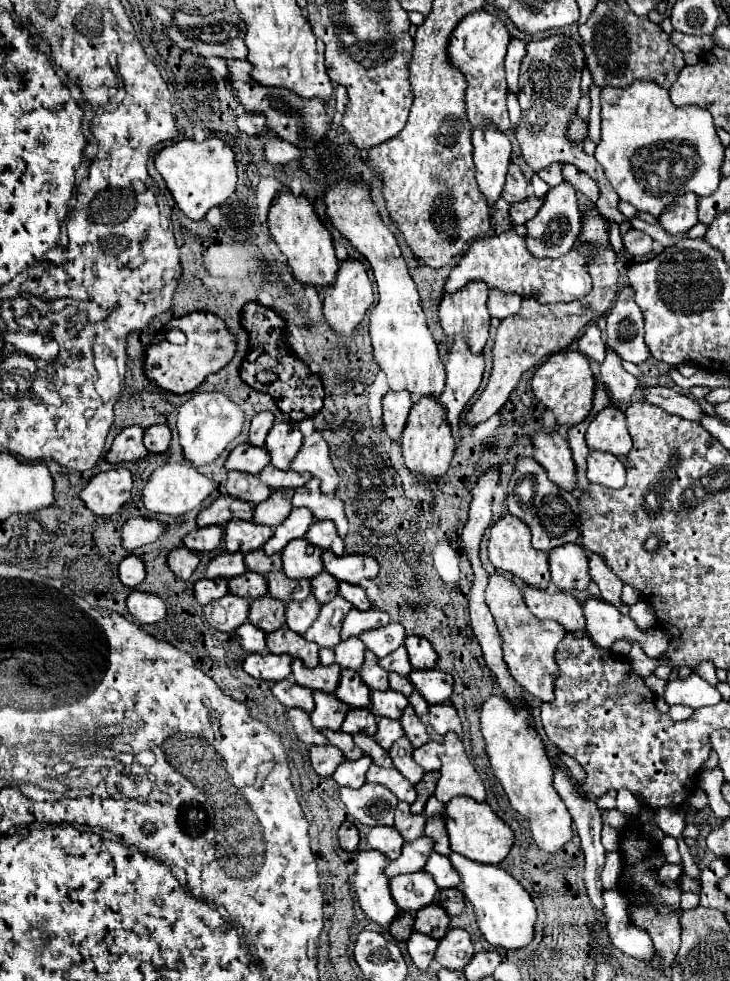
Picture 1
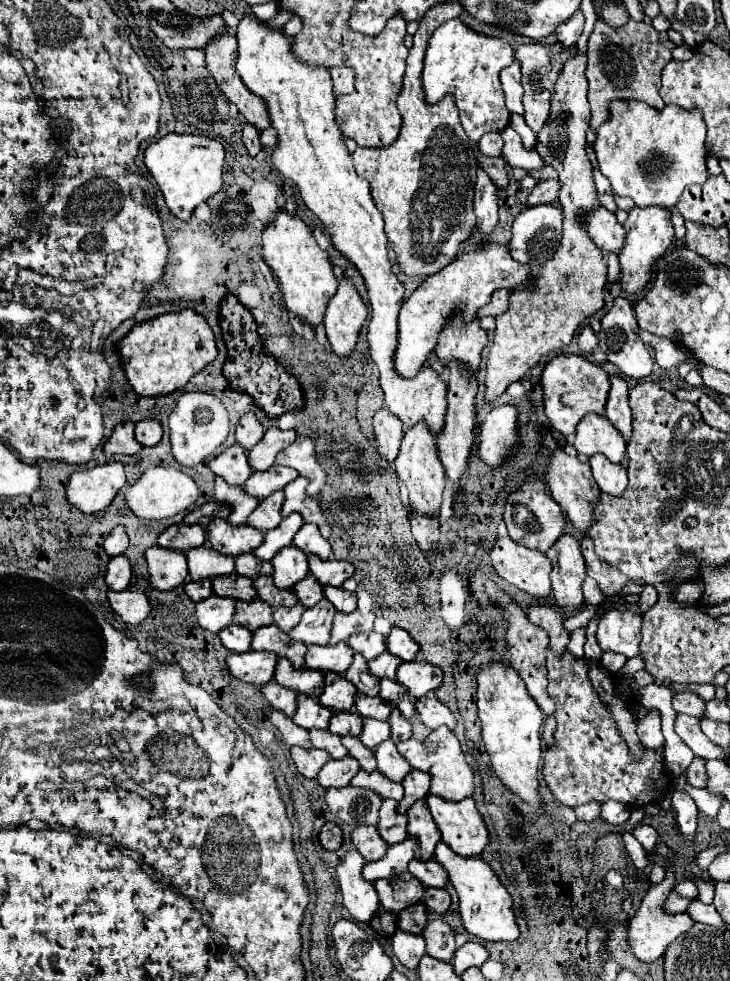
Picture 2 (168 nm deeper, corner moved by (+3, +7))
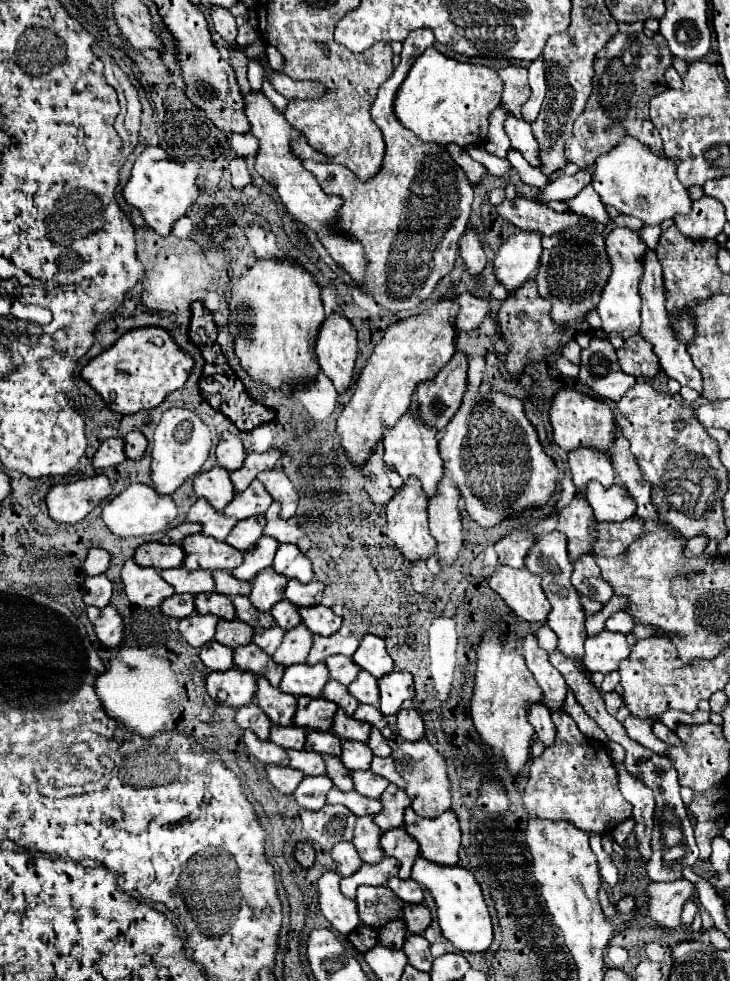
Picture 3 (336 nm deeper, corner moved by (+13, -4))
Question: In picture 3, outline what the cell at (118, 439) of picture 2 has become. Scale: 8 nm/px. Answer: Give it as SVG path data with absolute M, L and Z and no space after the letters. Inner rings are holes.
M105 439L101 443L101 447L97 449L97 453L93 455L93 467L105 469L105 467L111 467L111 465L123 463L127 459L123 445L125 445L123 439Z

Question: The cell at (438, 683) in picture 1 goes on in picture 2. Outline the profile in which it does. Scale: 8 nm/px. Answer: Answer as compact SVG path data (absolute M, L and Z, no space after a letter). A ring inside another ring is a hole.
M401 662L397 668L397 682L407 688L407 694L421 698L443 682L443 672L427 662Z

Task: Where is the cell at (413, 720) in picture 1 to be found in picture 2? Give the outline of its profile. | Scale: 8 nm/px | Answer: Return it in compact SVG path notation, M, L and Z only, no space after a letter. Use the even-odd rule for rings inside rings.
M393 708L393 712L391 712L391 716L389 716L387 722L391 726L391 740L395 744L411 738L411 724L401 716L401 712L397 708Z

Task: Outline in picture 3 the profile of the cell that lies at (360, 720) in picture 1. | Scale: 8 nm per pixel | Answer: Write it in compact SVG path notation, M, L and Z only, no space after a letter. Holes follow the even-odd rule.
M309 731L305 749L307 751L319 751L319 753L331 753L341 755L341 739L333 735L333 731Z

